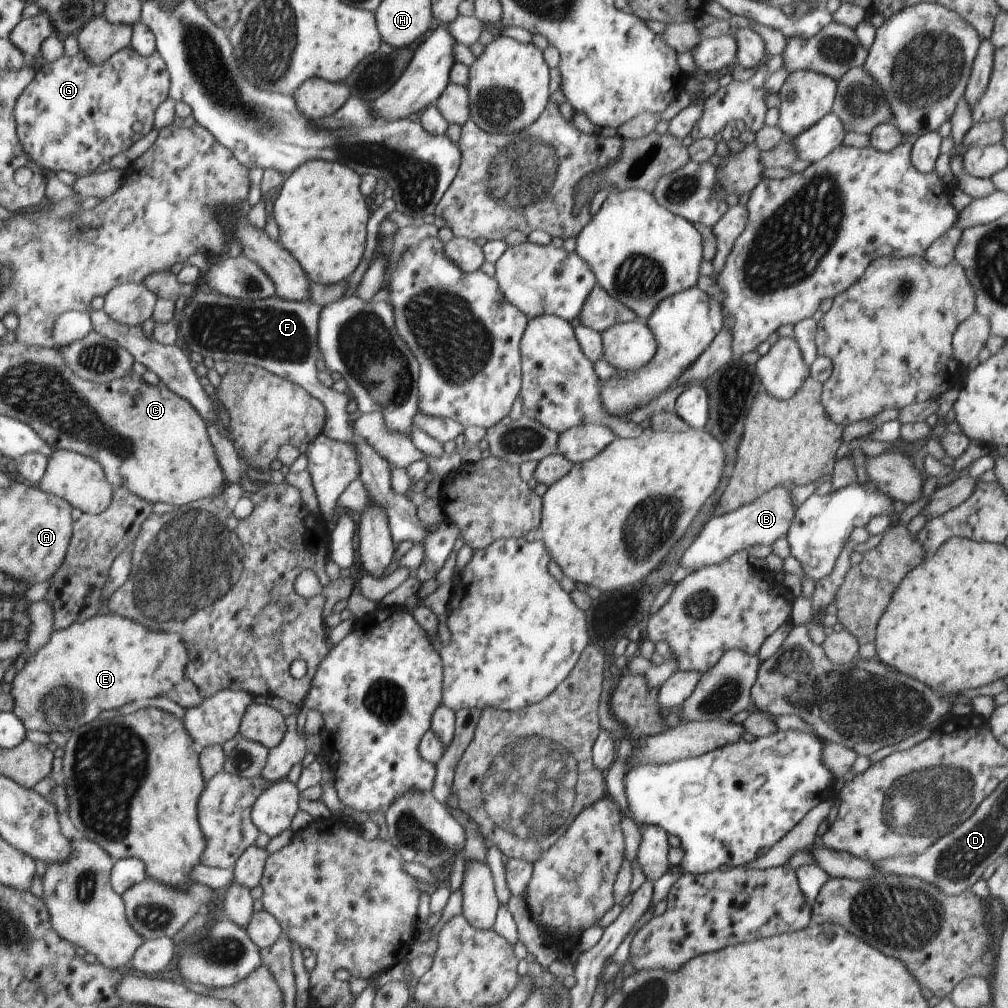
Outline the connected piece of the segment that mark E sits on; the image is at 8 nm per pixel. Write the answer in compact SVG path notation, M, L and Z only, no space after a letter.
M98 612L96 615L90 616L88 619L82 622L75 622L64 628L64 630L55 630L50 635L50 640L38 648L34 654L30 654L26 659L26 664L22 670L18 670L15 674L15 678L11 683L12 691L11 695L14 699L14 710L13 713L18 716L19 719L26 725L26 730L40 730L40 732L50 733L62 731L63 733L71 733L76 729L80 729L88 722L96 720L102 712L108 712L108 710L114 710L114 708L120 708L124 706L126 702L134 700L134 698L154 698L154 696L162 696L162 694L168 694L172 690L180 685L187 676L187 665L190 662L189 646L182 644L180 638L174 634L170 634L168 631L164 631L164 634L160 630L146 630L142 628L142 624L138 622L132 622L128 620L128 617L117 615L107 612Z

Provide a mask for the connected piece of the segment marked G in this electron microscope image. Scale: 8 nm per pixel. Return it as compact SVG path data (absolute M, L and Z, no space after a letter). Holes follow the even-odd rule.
M126 47L114 53L108 61L100 66L88 62L84 52L76 56L64 55L57 60L44 63L38 72L38 82L22 94L22 102L18 102L17 134L22 134L22 142L26 142L26 150L34 154L34 162L42 168L57 173L67 170L78 177L91 175L98 166L109 163L114 156L128 150L136 140L146 136L152 130L154 112L168 98L167 63L158 51L145 56L138 54L133 47ZM136 124L142 128L136 130Z

